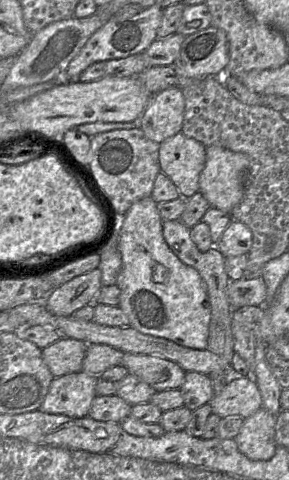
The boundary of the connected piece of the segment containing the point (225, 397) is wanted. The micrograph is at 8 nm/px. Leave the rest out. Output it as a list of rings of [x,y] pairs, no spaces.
[[[232,375],[220,394],[209,402],[212,413],[221,418],[240,416],[245,419],[262,408],[262,398],[252,376]]]

